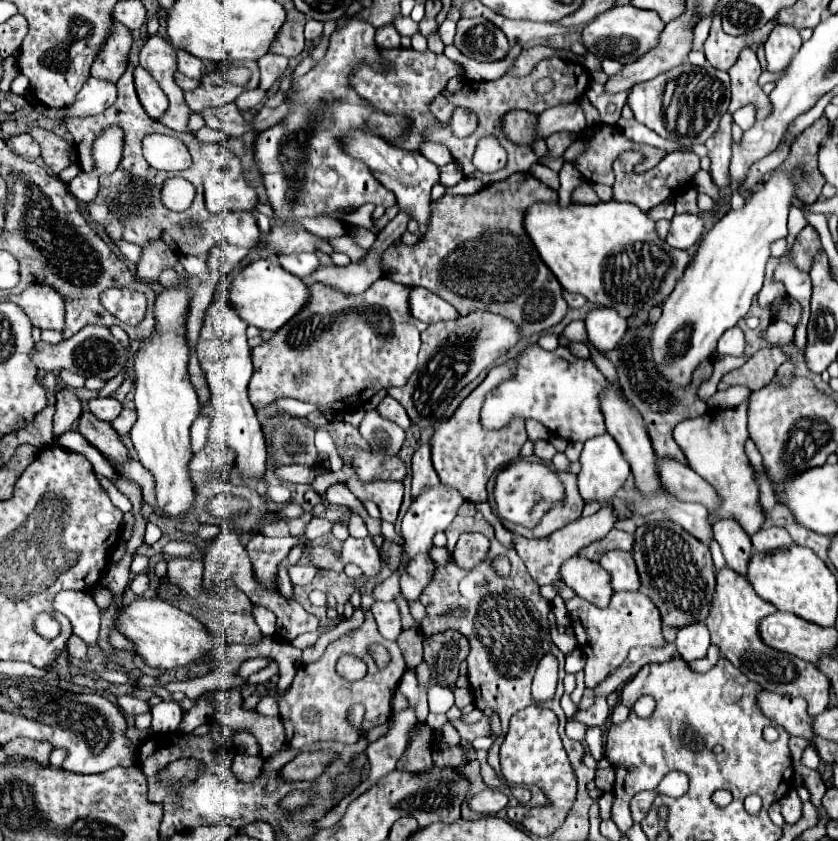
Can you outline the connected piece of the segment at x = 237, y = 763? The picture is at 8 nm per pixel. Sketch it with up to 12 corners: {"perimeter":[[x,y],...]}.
{"perimeter":[[238,753],[232,771],[240,781],[254,781],[264,759]]}

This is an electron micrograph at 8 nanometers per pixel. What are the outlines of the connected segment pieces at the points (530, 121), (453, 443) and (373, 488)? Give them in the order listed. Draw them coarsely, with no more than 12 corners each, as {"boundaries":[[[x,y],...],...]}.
{"boundaries":[[[510,111],[502,133],[512,143],[532,143],[536,115]],[[510,361],[442,421],[432,463],[466,501],[488,499],[492,473],[520,457],[522,419],[480,427],[484,395],[512,375]],[[398,481],[344,483],[360,501],[374,501],[382,519],[394,523],[404,485]]]}

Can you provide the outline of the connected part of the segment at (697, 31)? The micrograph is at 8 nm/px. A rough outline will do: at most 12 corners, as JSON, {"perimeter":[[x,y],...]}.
{"perimeter":[[714,12],[694,29],[692,51],[702,50]]}

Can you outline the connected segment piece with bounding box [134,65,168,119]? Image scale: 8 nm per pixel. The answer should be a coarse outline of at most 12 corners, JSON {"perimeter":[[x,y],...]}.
{"perimeter":[[140,65],[134,83],[142,107],[158,119],[168,107],[156,79]]}

